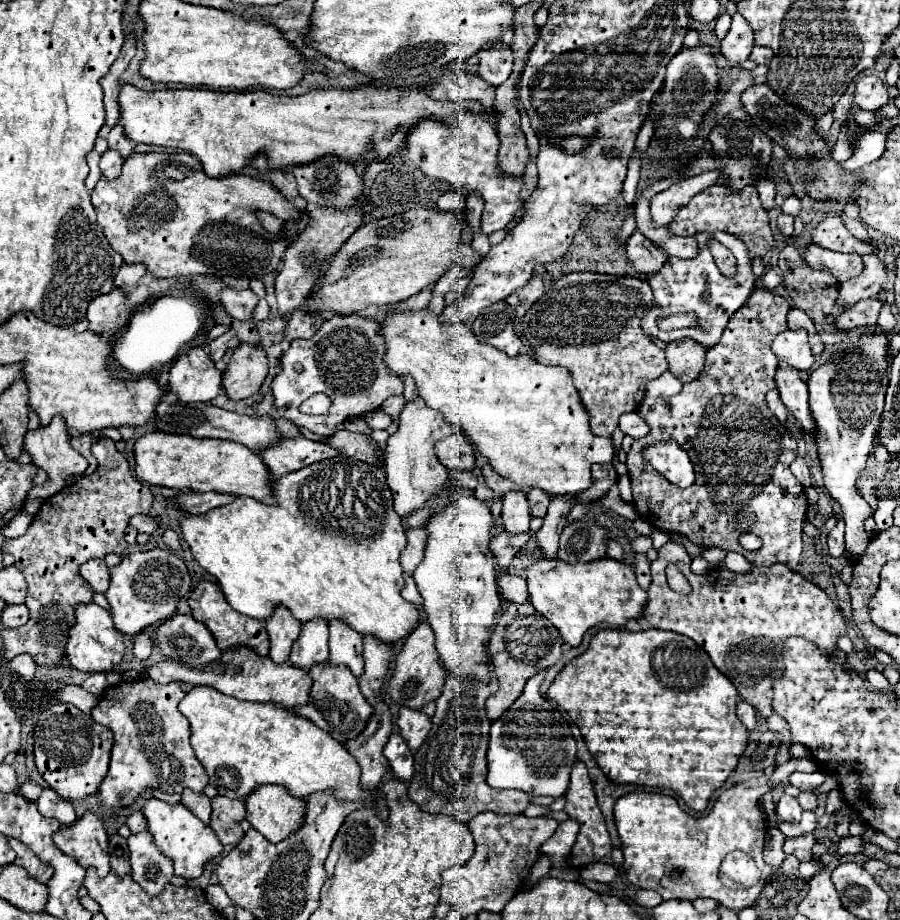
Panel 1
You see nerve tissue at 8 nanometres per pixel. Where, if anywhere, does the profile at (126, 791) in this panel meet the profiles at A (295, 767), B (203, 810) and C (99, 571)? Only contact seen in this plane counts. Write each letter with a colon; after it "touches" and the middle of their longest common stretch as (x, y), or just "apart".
A: touches (190, 739)
B: touches (191, 789)
C: apart

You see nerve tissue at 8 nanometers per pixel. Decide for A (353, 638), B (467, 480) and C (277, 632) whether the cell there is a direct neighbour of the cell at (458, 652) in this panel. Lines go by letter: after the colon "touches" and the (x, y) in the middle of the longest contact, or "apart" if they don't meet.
A: apart
B: touches (467, 487)
C: apart

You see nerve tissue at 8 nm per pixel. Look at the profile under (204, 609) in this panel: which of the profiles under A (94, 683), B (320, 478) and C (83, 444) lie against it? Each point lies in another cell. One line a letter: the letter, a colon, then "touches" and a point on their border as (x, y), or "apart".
A: apart
B: touches (235, 609)
C: apart

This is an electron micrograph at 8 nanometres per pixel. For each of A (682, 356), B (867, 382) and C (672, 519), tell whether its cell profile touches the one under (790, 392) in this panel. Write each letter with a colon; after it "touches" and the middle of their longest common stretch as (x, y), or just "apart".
A: apart
B: touches (808, 404)
C: touches (774, 375)

